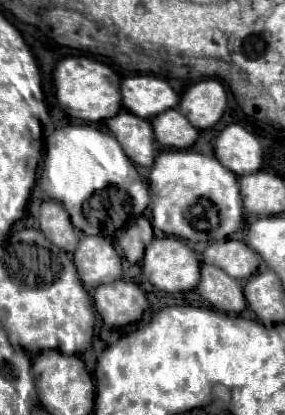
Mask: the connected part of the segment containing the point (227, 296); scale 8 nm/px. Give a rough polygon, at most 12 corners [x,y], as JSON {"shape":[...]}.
{"shape":[[203,264],[197,292],[221,312],[243,312],[239,280]]}

